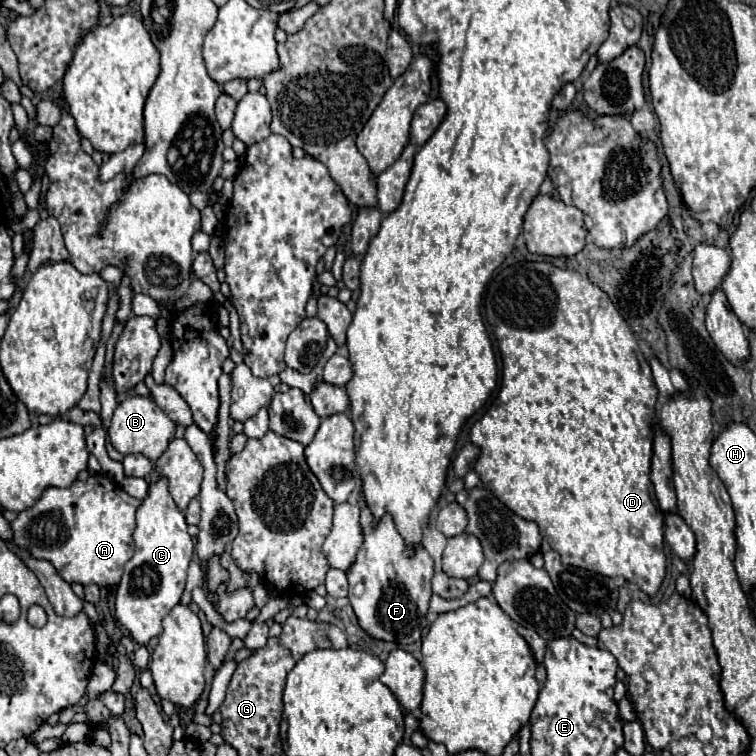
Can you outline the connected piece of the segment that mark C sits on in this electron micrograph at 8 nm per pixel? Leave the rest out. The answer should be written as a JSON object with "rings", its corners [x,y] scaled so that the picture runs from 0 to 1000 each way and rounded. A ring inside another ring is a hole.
{"rings":[[[220,632],[196,640],[196,653],[180,675],[177,735],[167,743],[153,780],[153,820],[172,836],[177,849],[196,852],[214,836],[214,817],[238,796],[246,775],[246,754],[254,741],[254,712],[241,675],[233,672],[222,651]]]}

